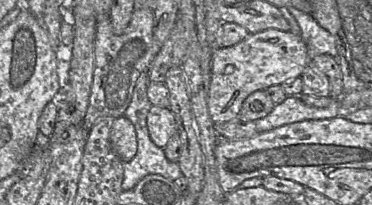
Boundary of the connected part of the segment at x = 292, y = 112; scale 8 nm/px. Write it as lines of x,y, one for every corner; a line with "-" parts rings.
289,96
275,105
267,116
256,120
255,124
258,132
265,132
294,122
336,117
340,117
339,107
313,107
304,103
300,96

